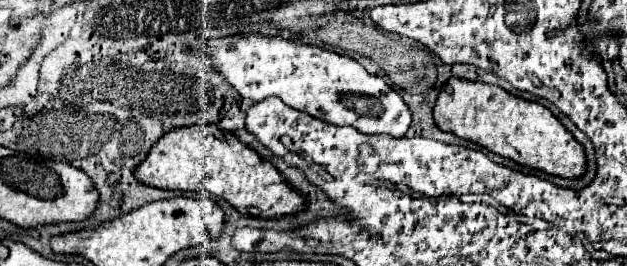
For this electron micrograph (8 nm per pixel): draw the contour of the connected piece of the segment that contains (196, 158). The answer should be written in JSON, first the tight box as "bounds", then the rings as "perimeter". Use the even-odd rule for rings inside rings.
{"bounds":[135,124,307,220],"perimeter":[[[215,124],[171,130],[151,148],[149,158],[139,164],[135,176],[153,188],[211,192],[225,198],[245,216],[251,214],[251,208],[259,208],[259,218],[265,220],[297,214],[307,206],[303,194],[295,190],[271,162],[263,160],[253,148],[239,142],[231,130],[223,130]]]}

